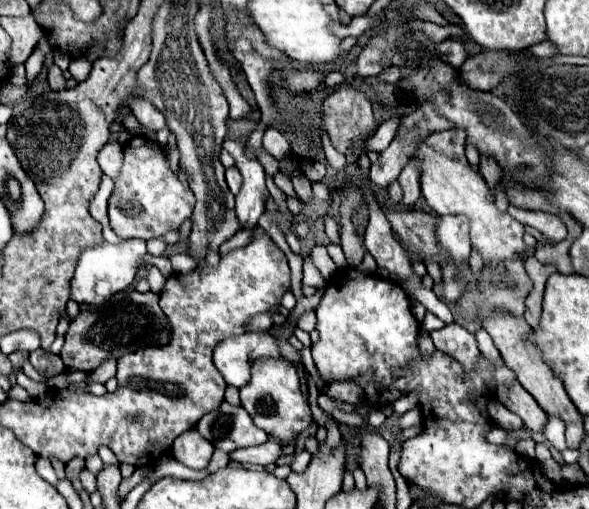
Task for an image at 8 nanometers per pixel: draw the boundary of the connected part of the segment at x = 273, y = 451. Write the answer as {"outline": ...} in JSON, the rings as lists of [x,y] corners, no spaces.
{"outline":[[[268,440],[264,444],[252,446],[252,448],[234,450],[228,456],[230,456],[230,460],[240,462],[240,464],[260,464],[260,466],[266,466],[266,464],[272,464],[272,462],[278,460],[280,444],[274,442],[274,440]]]}

